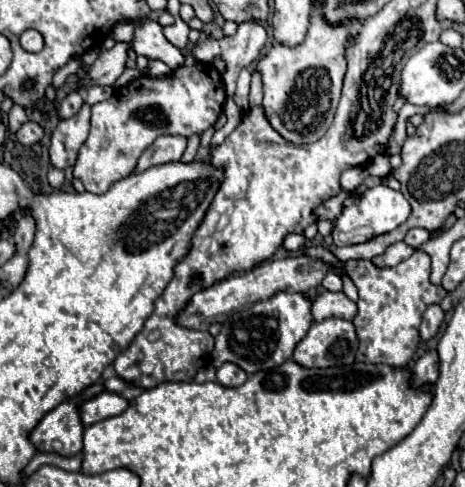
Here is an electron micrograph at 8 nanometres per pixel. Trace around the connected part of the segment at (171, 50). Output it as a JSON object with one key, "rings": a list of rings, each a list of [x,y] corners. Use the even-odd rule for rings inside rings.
{"rings":[[[146,18],[146,20],[138,20],[134,24],[136,24],[136,30],[134,30],[134,36],[132,36],[130,44],[132,44],[132,50],[136,54],[146,56],[150,60],[162,60],[172,70],[176,66],[184,64],[182,52],[164,38],[162,26],[156,20]]]}

